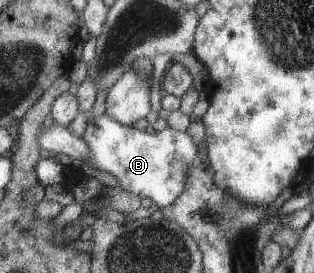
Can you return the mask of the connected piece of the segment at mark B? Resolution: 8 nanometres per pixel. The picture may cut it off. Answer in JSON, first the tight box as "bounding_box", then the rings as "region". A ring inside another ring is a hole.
{"bounding_box":[83,115,198,209],"region":[[[109,115],[90,118],[86,123],[83,141],[90,149],[86,165],[114,175],[120,187],[138,197],[152,199],[154,208],[164,209],[172,206],[186,189],[190,170],[193,169],[198,156],[198,144],[187,132],[181,132],[168,126],[162,131],[148,133],[118,123]]]}

